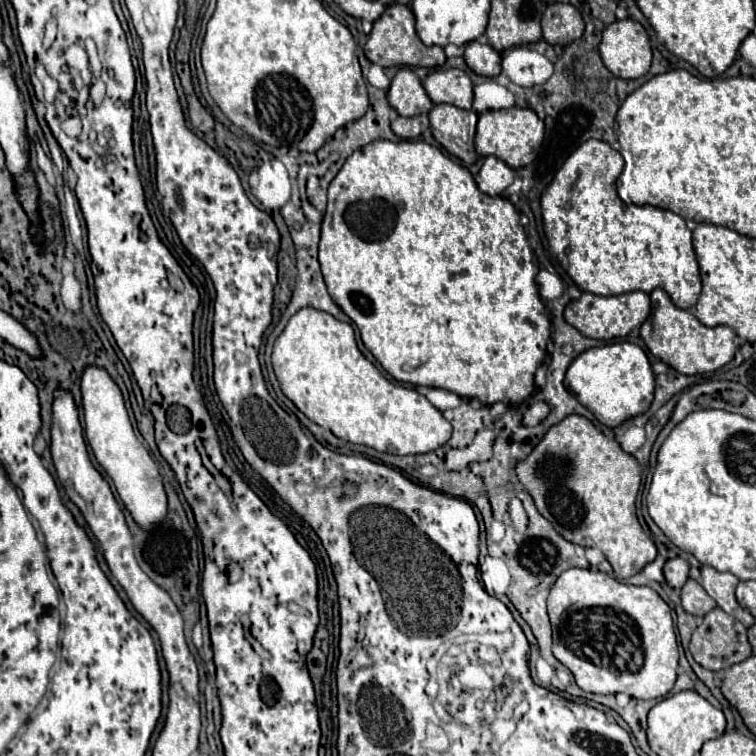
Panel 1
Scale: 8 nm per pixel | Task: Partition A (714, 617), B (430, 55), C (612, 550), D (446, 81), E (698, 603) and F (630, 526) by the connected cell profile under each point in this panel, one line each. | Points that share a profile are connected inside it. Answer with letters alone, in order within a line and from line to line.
A
B
C F
D
E

